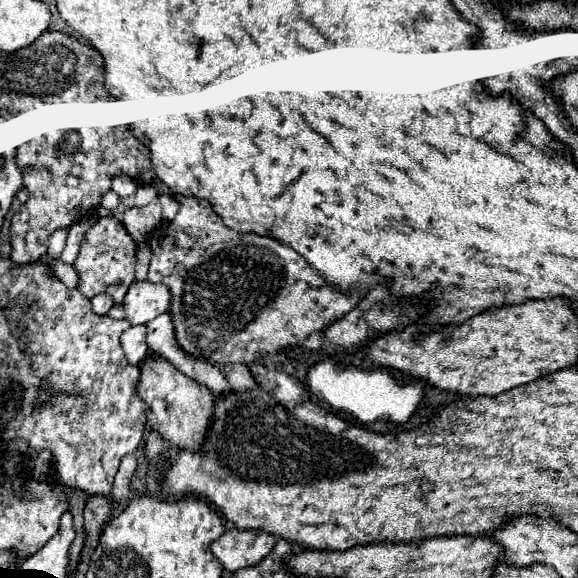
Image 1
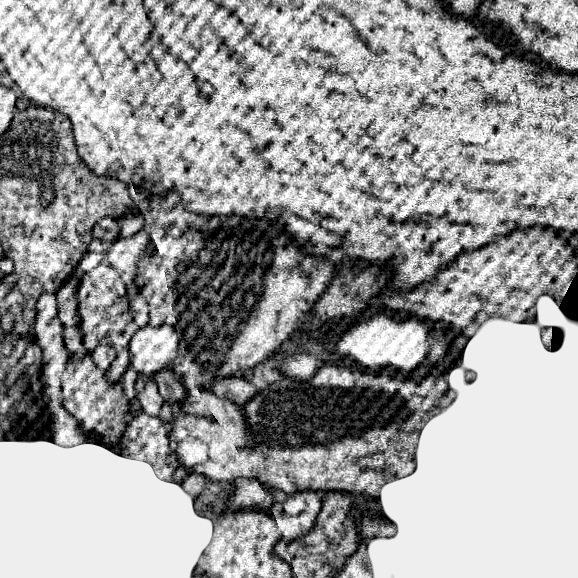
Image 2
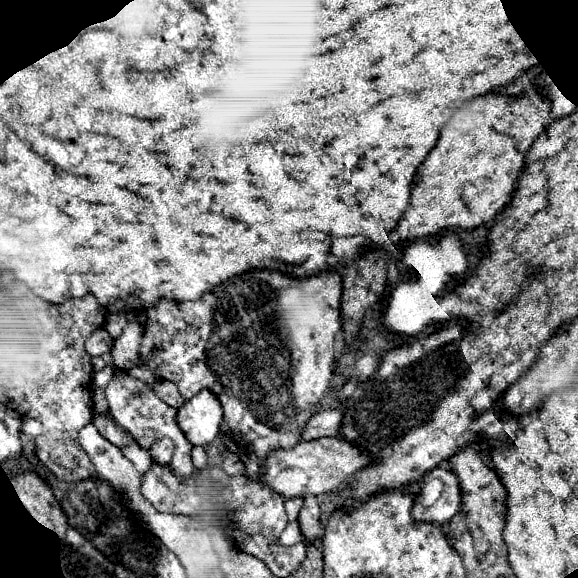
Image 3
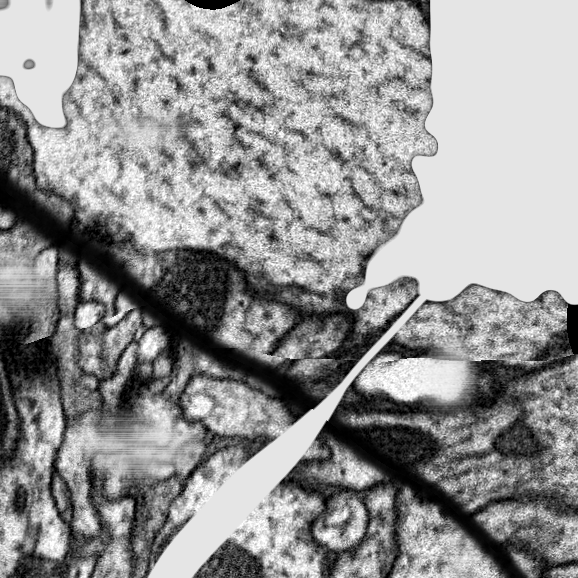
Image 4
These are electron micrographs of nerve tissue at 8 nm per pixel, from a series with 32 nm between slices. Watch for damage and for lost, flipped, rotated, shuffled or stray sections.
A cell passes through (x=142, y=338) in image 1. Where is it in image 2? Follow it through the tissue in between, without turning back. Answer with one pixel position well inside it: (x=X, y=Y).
(x=146, y=389)

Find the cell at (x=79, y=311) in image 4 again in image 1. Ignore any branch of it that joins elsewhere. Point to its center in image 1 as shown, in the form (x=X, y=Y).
(x=102, y=304)

